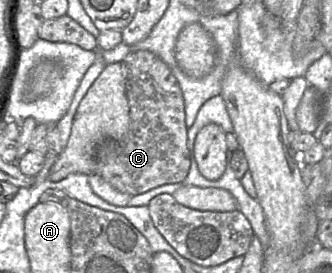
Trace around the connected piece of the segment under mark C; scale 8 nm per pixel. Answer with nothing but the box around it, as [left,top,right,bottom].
[96,51,190,196]

